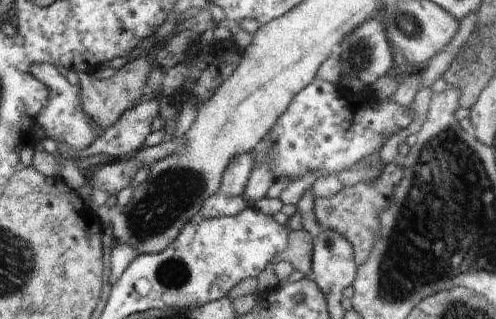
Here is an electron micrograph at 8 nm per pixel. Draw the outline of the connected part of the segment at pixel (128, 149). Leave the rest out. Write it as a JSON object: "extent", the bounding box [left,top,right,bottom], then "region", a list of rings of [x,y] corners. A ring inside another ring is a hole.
{"extent":[85,98,158,159],"region":[[[158,98],[136,104],[127,109],[116,123],[102,131],[85,153],[104,153],[118,159],[126,159],[145,145],[144,140],[158,124]]]}

